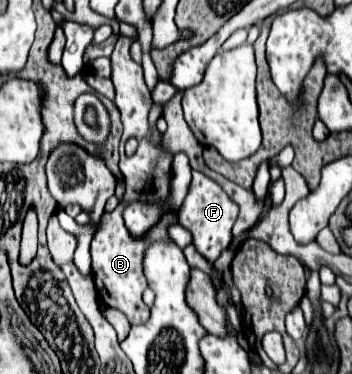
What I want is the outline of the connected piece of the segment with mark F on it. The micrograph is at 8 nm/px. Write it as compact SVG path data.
M192 171L190 191L188 191L182 207L178 209L178 223L192 231L192 239L194 239L192 243L208 261L216 261L218 255L222 253L222 249L226 249L230 245L232 225L234 225L236 217L238 217L238 205L224 193L224 189L216 181L206 177L204 173Z

